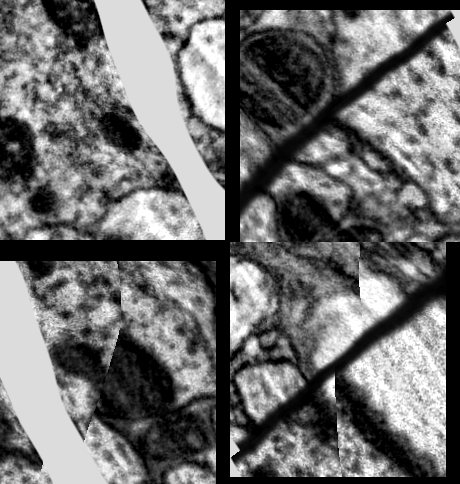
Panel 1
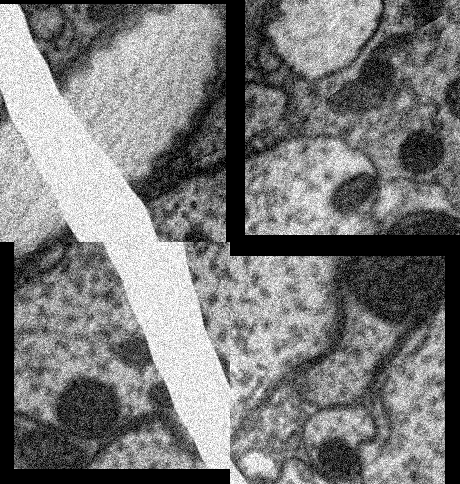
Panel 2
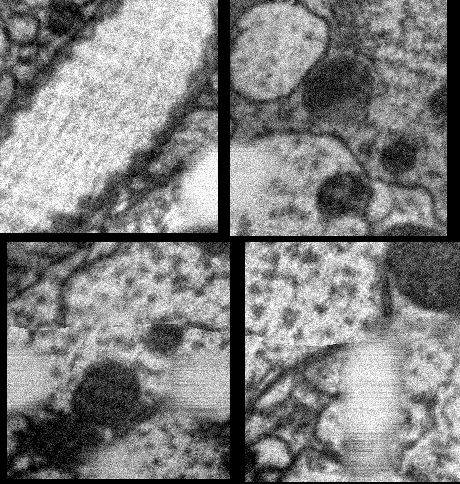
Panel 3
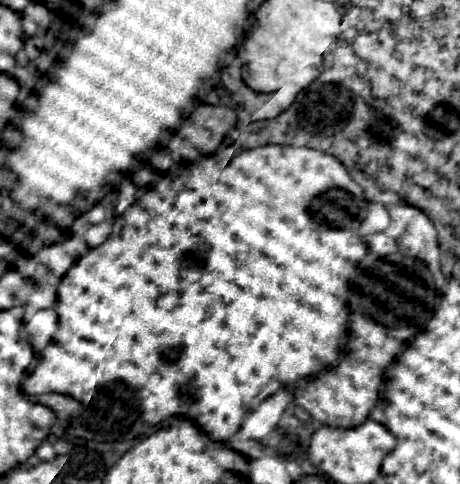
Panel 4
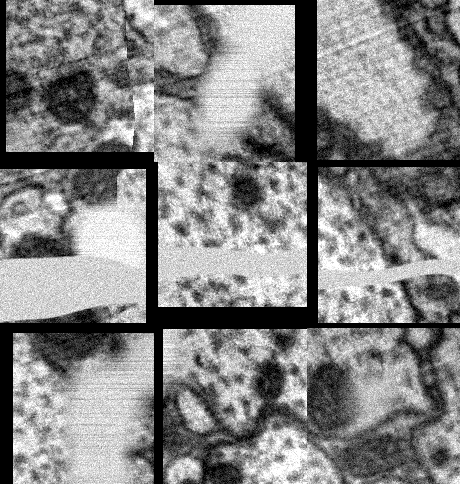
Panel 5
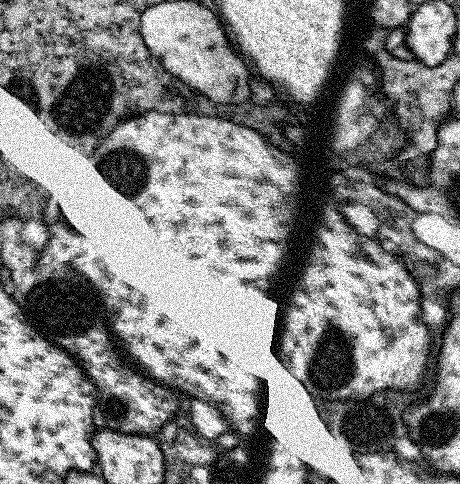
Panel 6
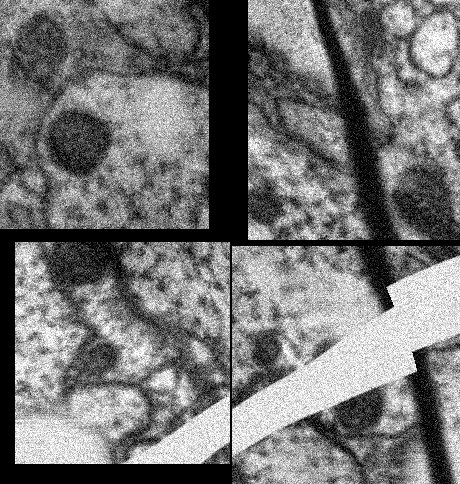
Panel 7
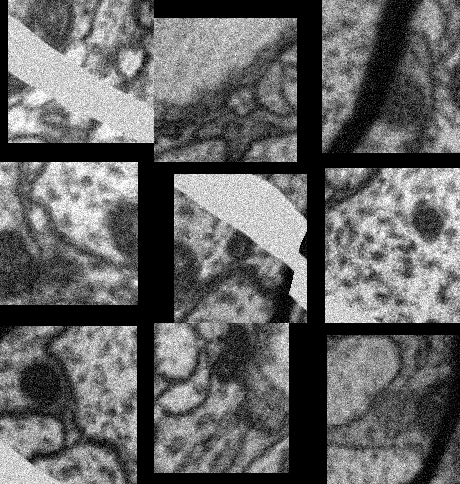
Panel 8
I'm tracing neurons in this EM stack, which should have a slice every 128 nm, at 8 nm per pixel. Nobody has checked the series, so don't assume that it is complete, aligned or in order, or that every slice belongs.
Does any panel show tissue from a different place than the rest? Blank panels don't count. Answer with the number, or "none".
none

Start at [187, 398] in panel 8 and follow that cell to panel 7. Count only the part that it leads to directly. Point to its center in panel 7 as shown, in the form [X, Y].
[407, 71]

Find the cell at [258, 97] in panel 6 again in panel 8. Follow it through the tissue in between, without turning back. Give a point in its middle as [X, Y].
[240, 103]

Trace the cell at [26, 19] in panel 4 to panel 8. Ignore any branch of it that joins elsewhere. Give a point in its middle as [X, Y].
[212, 323]

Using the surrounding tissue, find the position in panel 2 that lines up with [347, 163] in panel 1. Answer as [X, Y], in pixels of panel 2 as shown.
[300, 396]

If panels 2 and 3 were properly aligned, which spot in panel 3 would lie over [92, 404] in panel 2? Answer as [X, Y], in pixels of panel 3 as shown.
[105, 393]

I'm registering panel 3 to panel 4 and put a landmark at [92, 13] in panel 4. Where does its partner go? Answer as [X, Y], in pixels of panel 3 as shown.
[85, 20]

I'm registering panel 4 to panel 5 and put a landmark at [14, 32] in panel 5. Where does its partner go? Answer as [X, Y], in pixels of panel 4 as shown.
[440, 63]

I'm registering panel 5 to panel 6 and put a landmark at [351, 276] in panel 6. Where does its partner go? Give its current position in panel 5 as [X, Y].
[353, 301]

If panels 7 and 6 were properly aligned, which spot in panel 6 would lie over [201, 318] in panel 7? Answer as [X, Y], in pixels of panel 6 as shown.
[199, 380]

